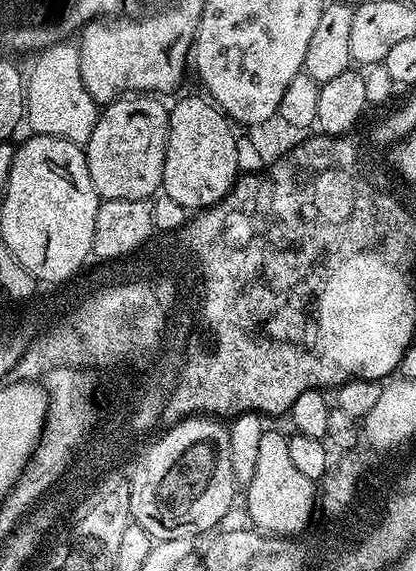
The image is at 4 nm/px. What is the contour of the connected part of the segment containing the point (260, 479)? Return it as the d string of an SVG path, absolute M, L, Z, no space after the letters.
M266 429L258 444L258 462L254 477L246 485L248 491L248 515L257 523L259 530L274 536L296 537L308 527L312 510L318 507L318 487L310 478L305 477L290 462L288 435L285 432Z

